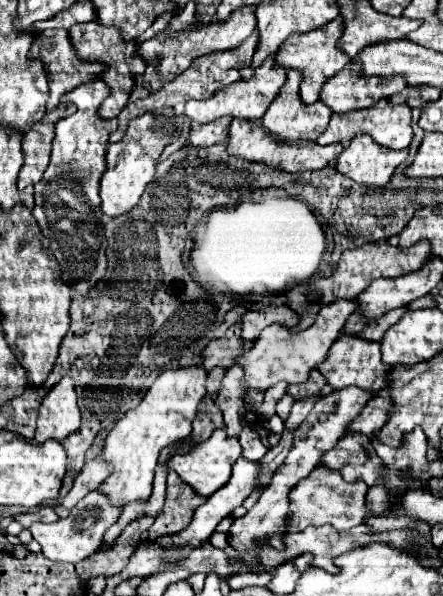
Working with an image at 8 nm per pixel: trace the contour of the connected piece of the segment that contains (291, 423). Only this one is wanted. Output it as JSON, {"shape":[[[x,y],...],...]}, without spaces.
{"shape":[[[297,401],[297,403],[293,405],[293,409],[291,409],[289,417],[283,421],[285,429],[295,431],[295,429],[297,429],[297,425],[299,425],[307,415],[309,415],[309,411],[311,411],[311,407],[313,407],[313,403],[315,403],[315,401]]]}

